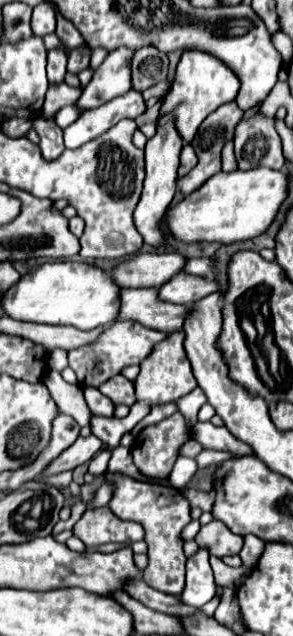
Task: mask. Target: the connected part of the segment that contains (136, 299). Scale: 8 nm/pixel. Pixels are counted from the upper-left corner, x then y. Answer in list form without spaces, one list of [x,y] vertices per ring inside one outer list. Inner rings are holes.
[[[155,288],[121,290],[119,320],[131,318],[153,330],[183,332],[183,324],[189,312],[191,312],[191,306],[169,304],[165,300],[157,300]]]

